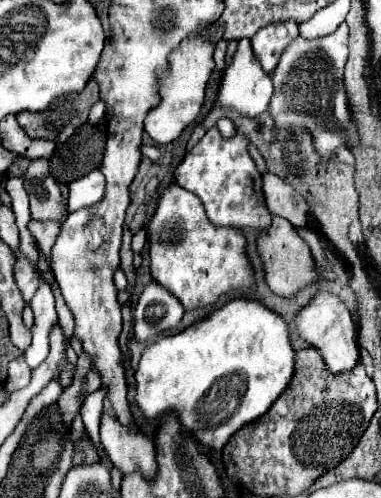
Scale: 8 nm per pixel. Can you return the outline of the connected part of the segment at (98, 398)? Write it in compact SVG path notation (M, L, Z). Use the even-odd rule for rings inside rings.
M100 387L98 391L90 393L88 399L84 401L82 409L80 409L80 415L82 415L82 421L86 425L86 431L96 447L96 453L100 459L106 457L104 453L104 447L100 443L100 435L98 435L98 425L100 425L100 413L102 413L102 405L104 405L104 398L106 397L106 390Z

